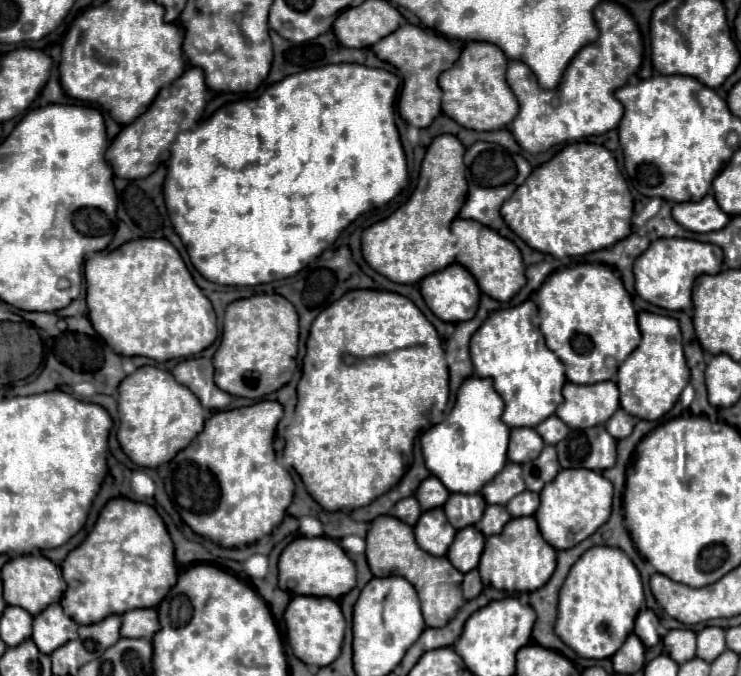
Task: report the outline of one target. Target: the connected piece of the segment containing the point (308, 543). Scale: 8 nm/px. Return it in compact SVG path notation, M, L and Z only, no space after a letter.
M326 536L318 538L296 538L290 542L278 560L280 570L280 588L292 596L322 596L340 600L356 586L356 568L354 562L346 556L336 540Z

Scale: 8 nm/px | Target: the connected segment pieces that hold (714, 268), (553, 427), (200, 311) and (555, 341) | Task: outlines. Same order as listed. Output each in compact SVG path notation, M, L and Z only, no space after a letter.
M660 238L648 246L644 254L634 260L634 286L642 300L664 310L690 310L692 308L692 284L702 274L718 274L722 270L722 250L714 244L684 240L684 238Z
M550 416L550 418L546 418L544 422L540 422L540 424L536 426L536 432L542 436L544 444L556 446L562 438L566 438L568 426L566 426L558 416Z
M140 238L126 242L115 250L86 257L83 274L86 279L88 318L104 342L120 356L146 356L156 362L186 358L206 350L218 336L216 314L210 300L192 280L178 250L164 238Z
M576 264L554 272L536 292L536 304L546 346L558 354L570 382L614 380L618 366L640 342L636 310L622 286L620 274L610 266Z

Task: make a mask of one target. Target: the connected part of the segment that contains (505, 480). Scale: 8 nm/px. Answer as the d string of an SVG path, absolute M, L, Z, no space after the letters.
M508 462L504 470L482 488L482 496L486 498L488 504L504 506L508 504L510 498L514 498L524 490L526 490L526 484L522 482L522 468L518 464Z

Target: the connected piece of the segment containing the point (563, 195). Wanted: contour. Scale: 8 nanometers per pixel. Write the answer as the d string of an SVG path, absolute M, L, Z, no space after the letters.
M576 142L562 148L550 162L534 170L530 178L526 178L522 186L518 186L514 196L504 202L500 210L504 222L508 224L508 228L512 228L516 236L520 236L530 248L552 254L556 258L584 256L626 238L626 234L630 234L632 212L634 200L626 188L624 178L618 172L614 156L604 146L588 142Z

